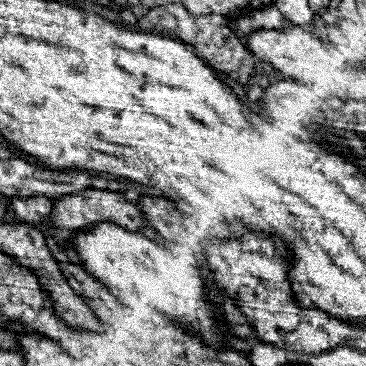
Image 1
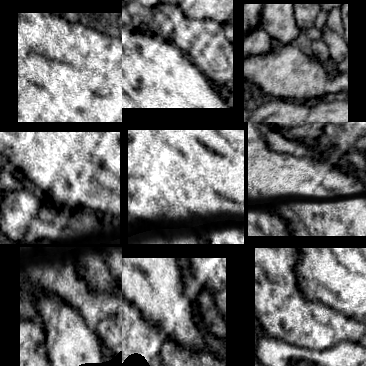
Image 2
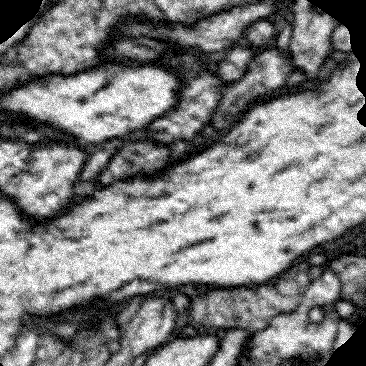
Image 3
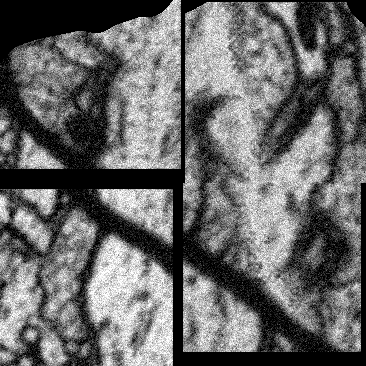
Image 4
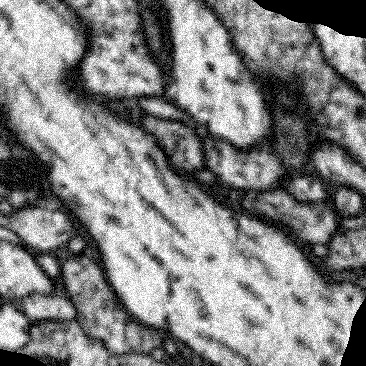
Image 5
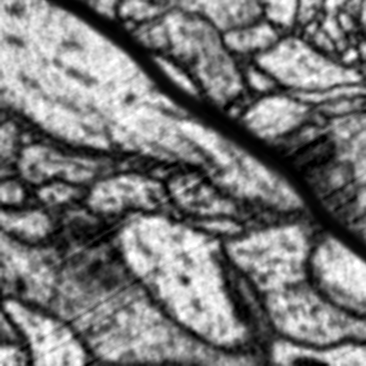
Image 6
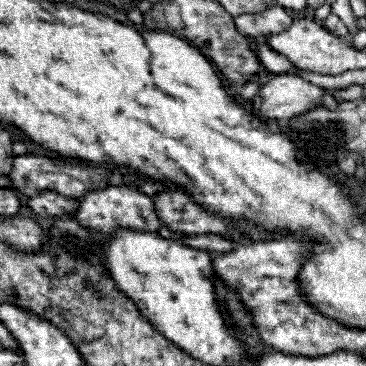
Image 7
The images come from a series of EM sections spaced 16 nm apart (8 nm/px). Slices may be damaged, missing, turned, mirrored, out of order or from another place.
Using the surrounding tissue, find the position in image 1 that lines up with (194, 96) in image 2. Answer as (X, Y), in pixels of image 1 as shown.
(198, 88)

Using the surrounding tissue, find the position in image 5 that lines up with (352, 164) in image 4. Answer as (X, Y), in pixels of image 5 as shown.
(233, 11)

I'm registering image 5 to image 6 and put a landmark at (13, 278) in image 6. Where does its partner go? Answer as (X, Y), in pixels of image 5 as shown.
(363, 120)

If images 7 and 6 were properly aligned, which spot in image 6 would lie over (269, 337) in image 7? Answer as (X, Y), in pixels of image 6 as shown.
(280, 323)

